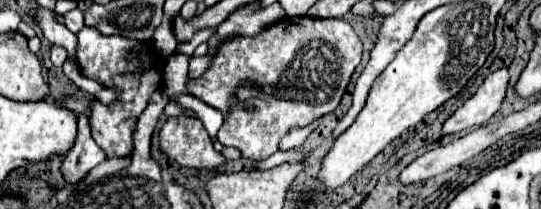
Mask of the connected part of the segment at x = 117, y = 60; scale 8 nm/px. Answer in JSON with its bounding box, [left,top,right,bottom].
[78,28,164,158]

